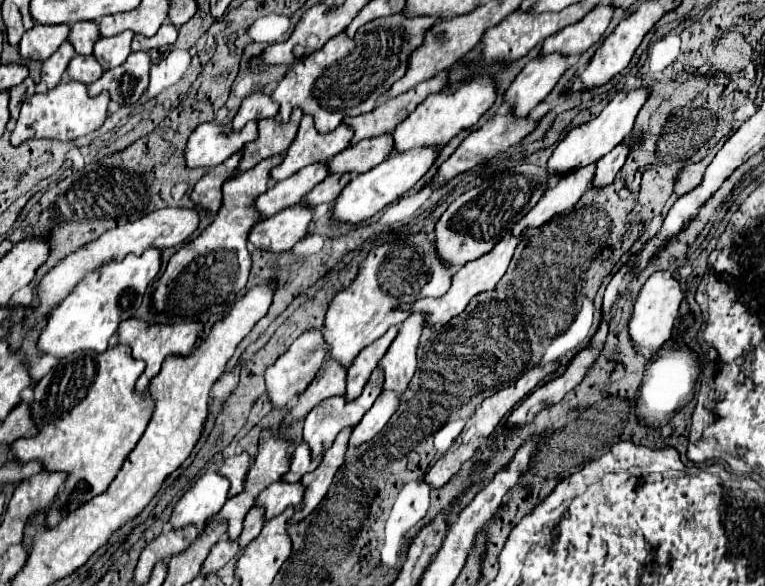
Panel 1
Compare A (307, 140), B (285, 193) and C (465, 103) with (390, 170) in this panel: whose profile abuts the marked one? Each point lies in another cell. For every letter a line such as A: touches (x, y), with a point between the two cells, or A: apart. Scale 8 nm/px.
A: apart
B: apart
C: touches (415, 148)

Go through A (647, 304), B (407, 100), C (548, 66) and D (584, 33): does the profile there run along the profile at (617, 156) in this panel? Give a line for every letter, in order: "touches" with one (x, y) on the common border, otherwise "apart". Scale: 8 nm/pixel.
A: apart
B: apart
C: apart
D: apart

